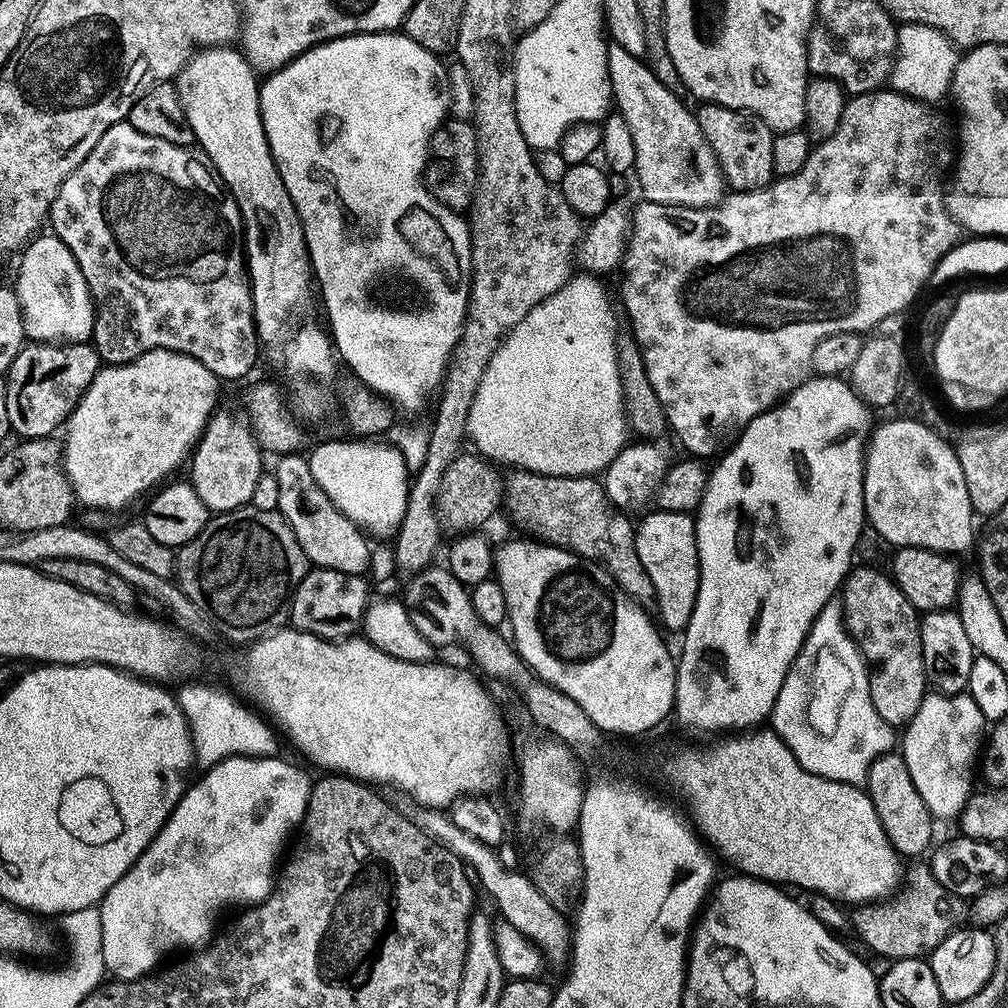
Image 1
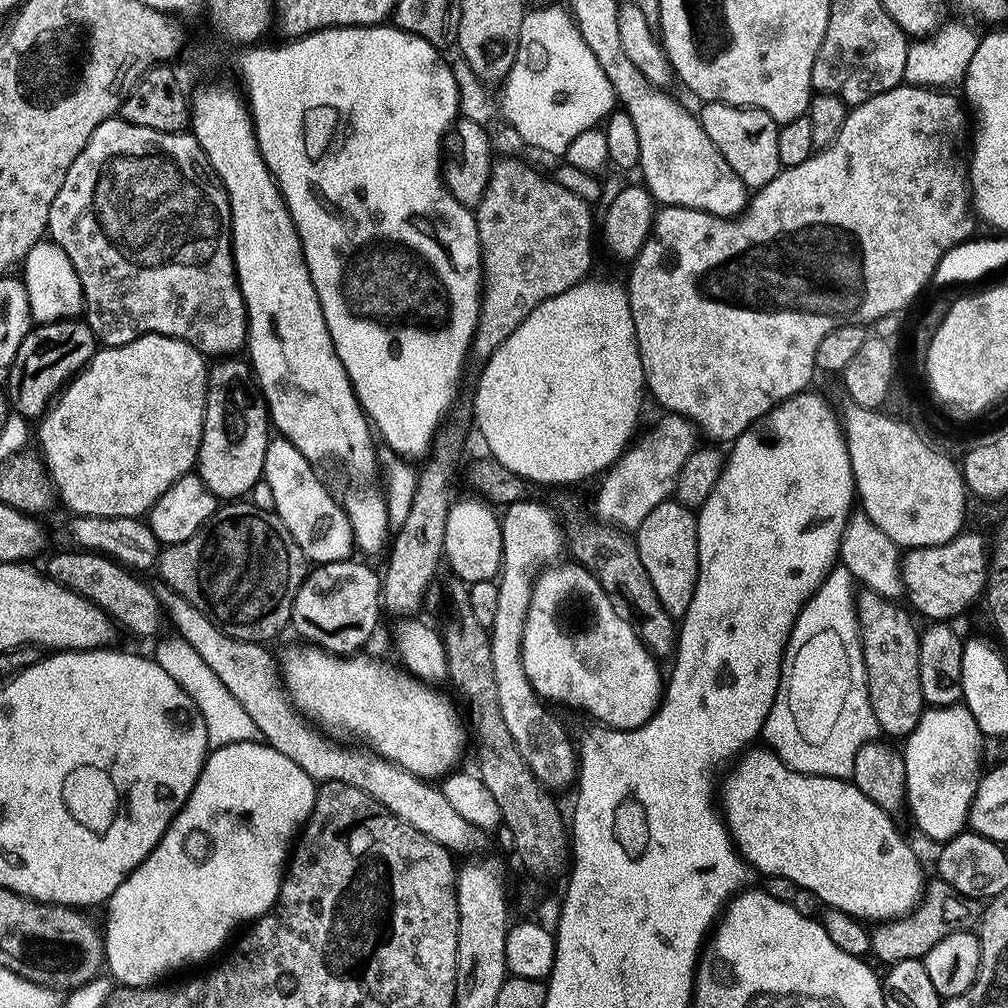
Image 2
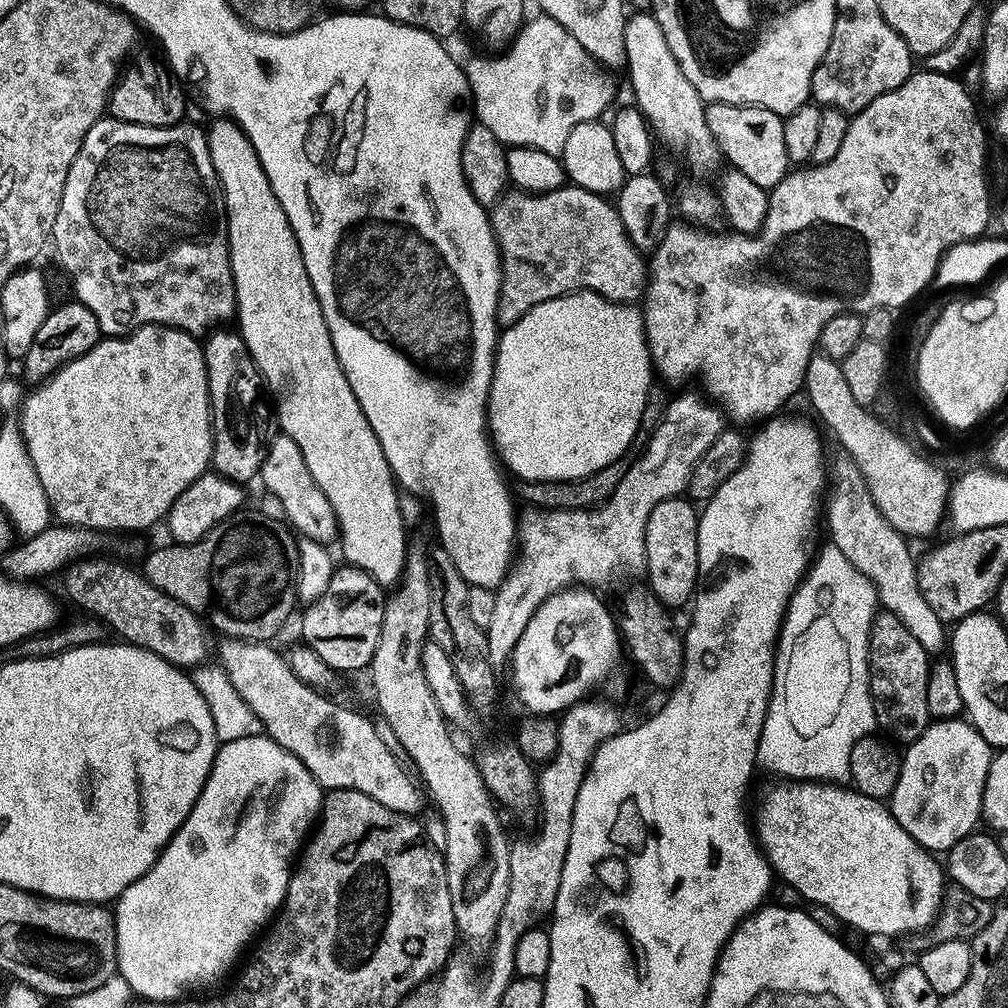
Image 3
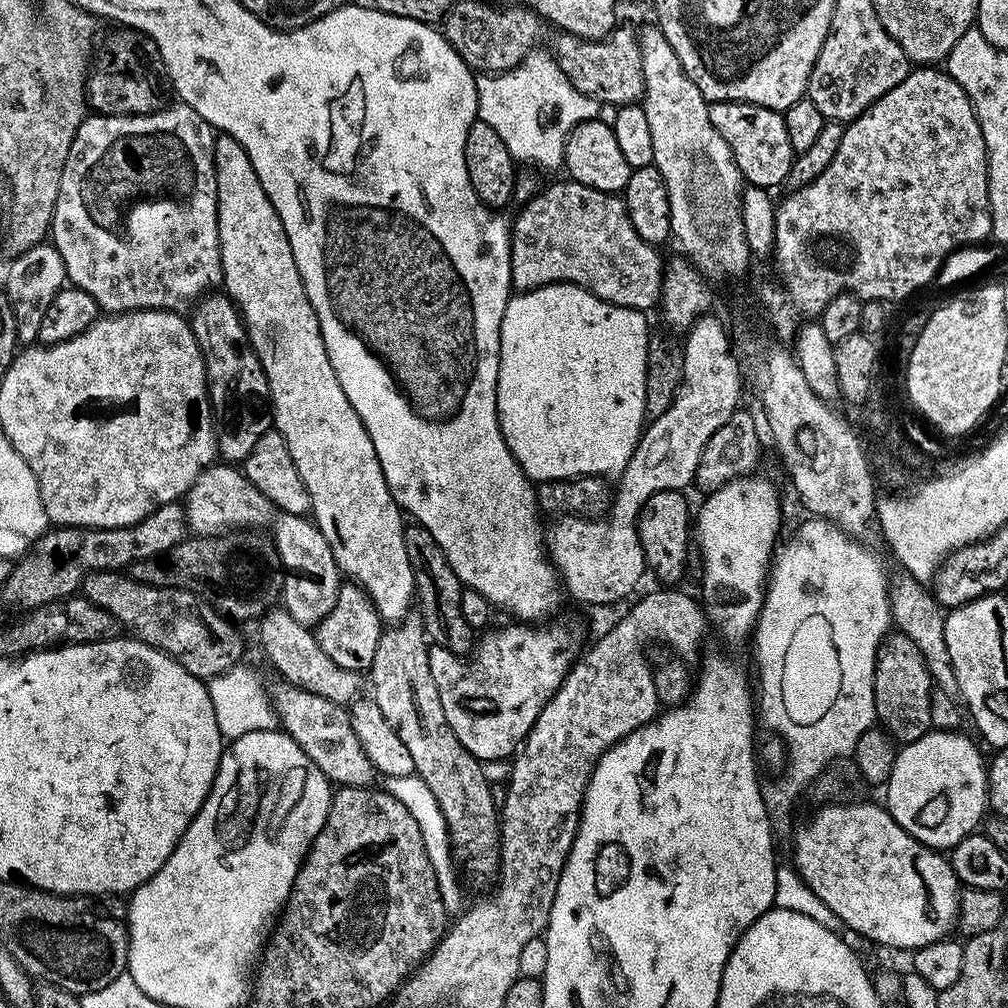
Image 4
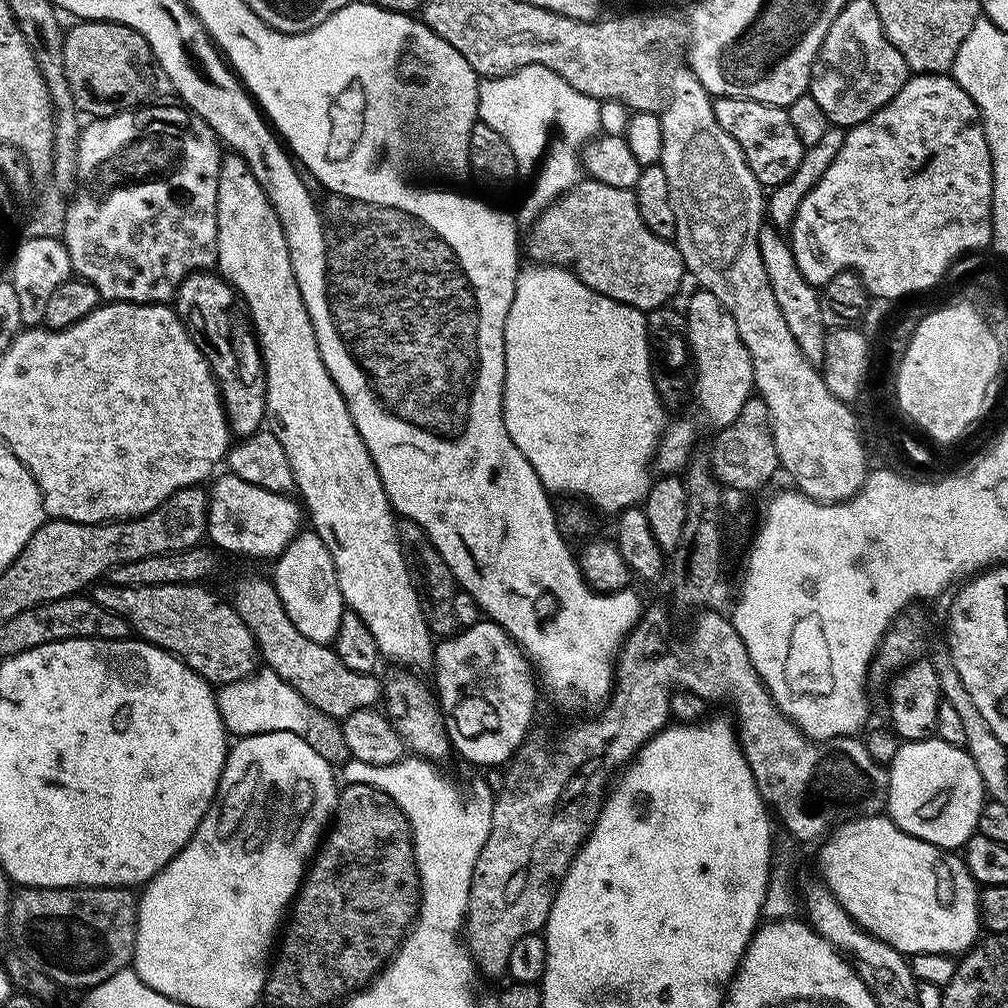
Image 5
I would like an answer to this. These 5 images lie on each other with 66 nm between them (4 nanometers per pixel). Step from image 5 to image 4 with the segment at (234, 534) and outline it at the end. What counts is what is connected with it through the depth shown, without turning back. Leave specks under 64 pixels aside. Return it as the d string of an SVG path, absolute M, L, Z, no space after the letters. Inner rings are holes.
M218 462L208 465L184 498L189 531L197 537L219 536L240 529L264 530L273 523L274 505L248 481L239 467Z

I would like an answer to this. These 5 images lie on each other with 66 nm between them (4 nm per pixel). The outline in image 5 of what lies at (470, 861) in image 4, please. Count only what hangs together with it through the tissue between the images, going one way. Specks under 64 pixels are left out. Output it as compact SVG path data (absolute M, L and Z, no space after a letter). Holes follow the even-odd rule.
M396 670L382 680L383 695L382 704L388 707L386 716L394 722L396 732L399 734L405 745L417 757L425 760L440 762L447 752L450 752L450 737L448 728L444 725L444 713L440 711L437 697L433 689L428 688L419 680L417 673L412 670Z

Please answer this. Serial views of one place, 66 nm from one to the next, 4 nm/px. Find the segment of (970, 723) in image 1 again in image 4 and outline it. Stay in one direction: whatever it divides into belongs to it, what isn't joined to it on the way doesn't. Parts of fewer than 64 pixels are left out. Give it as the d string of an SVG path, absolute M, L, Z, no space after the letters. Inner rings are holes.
M933 730L914 743L903 745L897 751L893 769L884 788L885 805L896 824L902 826L921 844L933 850L950 850L962 838L971 835L985 817L984 810L986 812L988 808L987 769L986 760L983 760L979 748L968 737L962 735L962 732Z

